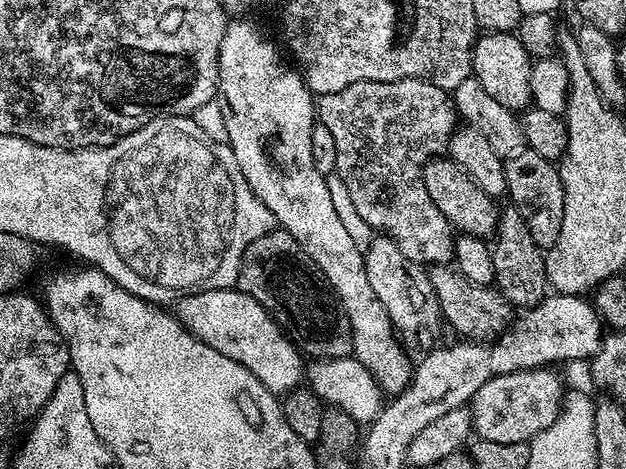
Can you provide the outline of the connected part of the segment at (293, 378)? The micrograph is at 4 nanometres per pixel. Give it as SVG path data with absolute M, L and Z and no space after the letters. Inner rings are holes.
M231 287L184 295L176 300L174 314L195 339L210 345L210 349L218 349L222 357L230 357L230 361L238 361L238 365L250 369L273 395L283 397L301 386L306 375L301 352L254 297Z

